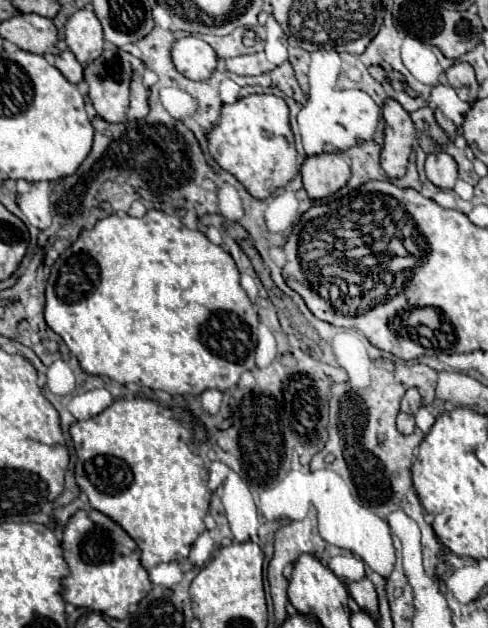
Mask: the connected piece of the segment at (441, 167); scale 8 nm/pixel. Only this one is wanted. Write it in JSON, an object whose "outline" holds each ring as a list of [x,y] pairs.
{"outline":[[[433,152],[425,160],[425,174],[439,188],[453,188],[457,182],[457,162],[447,152]]]}

